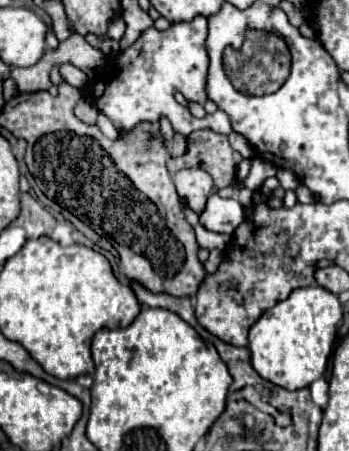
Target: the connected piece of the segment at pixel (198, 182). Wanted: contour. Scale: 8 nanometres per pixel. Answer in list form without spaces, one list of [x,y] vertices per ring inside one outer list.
[[[188,168],[180,170],[172,176],[176,192],[180,196],[180,204],[186,202],[190,210],[196,214],[202,214],[202,208],[206,206],[206,200],[210,196],[210,190],[214,186],[212,176],[206,170],[200,168]]]

